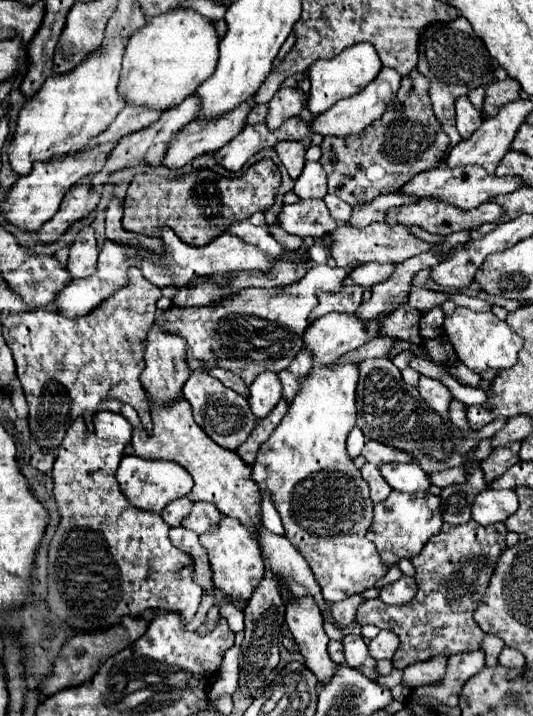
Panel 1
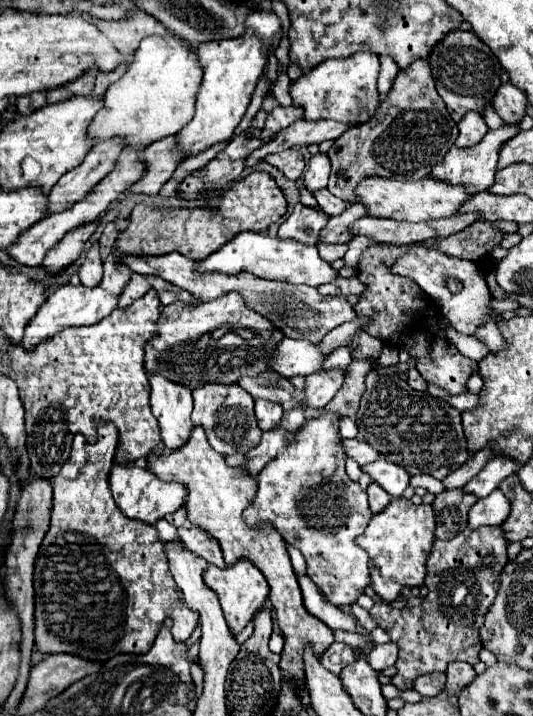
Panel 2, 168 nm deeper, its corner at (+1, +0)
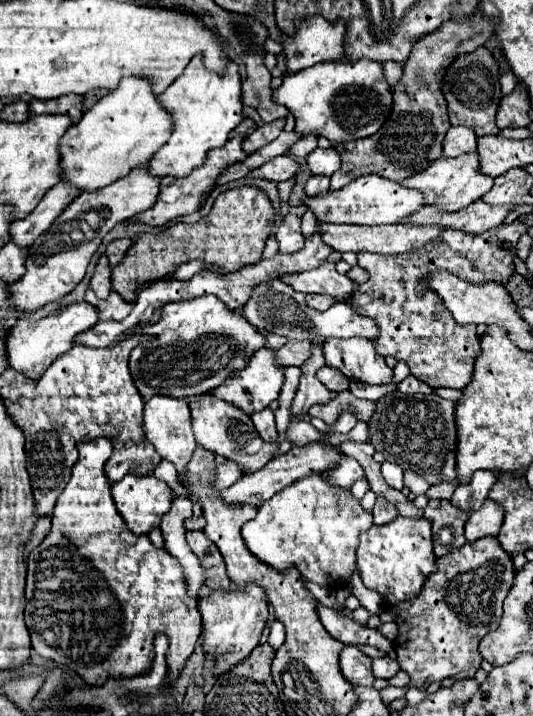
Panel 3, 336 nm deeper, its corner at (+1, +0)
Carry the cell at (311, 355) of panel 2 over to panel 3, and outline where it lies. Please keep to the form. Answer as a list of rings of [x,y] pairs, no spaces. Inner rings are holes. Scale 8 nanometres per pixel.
[[[259,349],[259,353],[255,353],[249,361],[249,365],[239,371],[239,373],[233,373],[231,377],[225,379],[223,385],[219,385],[215,391],[211,391],[215,397],[221,397],[229,403],[235,403],[237,407],[241,407],[245,413],[255,413],[255,411],[261,411],[265,409],[271,401],[275,401],[279,397],[279,391],[285,383],[285,367],[277,363],[277,349]]]

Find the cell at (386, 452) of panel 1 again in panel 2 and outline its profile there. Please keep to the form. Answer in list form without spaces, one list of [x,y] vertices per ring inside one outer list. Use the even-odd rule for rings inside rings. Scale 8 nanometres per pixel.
[[[341,439],[341,445],[343,445],[343,449],[345,449],[345,455],[351,457],[353,461],[357,461],[359,465],[371,463],[371,461],[379,459],[379,453],[375,453],[375,449],[371,449],[371,445],[367,445],[365,441]]]

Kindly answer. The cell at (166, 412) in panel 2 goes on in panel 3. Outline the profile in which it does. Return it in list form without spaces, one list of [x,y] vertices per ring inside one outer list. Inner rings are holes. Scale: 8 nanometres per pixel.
[[[155,395],[145,403],[143,409],[143,417],[145,417],[145,435],[147,439],[155,445],[157,453],[171,461],[179,473],[185,471],[197,443],[193,439],[193,431],[191,431],[191,417],[189,417],[189,405],[187,399],[175,399],[175,397],[163,397],[163,395]]]

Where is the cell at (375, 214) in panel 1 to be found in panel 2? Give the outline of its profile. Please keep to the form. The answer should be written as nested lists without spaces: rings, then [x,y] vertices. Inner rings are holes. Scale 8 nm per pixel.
[[[347,205],[341,215],[329,217],[325,229],[319,235],[319,243],[349,243],[351,237],[347,233],[347,227],[363,215],[367,215],[367,209],[363,209],[363,205]]]

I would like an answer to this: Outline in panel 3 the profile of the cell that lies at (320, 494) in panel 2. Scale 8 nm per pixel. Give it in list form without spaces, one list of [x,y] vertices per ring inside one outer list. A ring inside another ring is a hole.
[[[311,473],[267,499],[259,507],[257,515],[241,527],[241,531],[249,551],[267,565],[275,569],[287,569],[295,565],[301,575],[307,575],[309,581],[335,587],[341,581],[347,581],[347,577],[353,575],[353,571],[357,569],[355,549],[359,545],[359,531],[367,531],[371,525],[373,515],[361,507],[359,499],[355,499],[349,489],[339,489],[331,485],[323,473]]]

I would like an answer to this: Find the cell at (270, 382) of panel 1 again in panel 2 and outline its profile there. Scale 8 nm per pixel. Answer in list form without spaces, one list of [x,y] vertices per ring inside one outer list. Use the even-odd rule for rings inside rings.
[[[255,399],[255,415],[257,415],[257,423],[261,427],[261,431],[271,431],[279,425],[281,417],[283,417],[283,409],[281,405],[267,401],[267,399]]]

